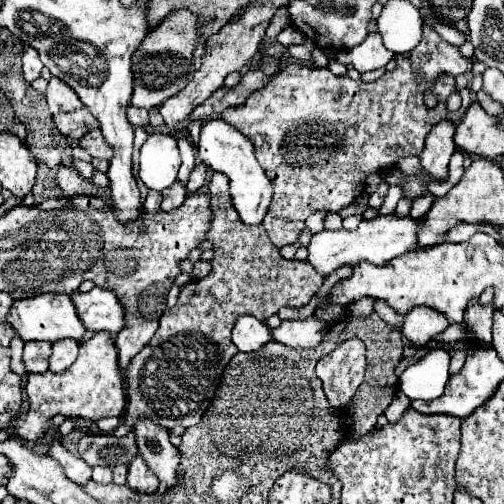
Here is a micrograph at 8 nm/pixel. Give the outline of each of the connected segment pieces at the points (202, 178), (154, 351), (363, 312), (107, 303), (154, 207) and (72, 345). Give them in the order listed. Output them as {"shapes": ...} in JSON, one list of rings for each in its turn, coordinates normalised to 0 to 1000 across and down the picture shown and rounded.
{"shapes":[[[[393,323],[393,327],[381,335],[377,355],[373,355],[373,363],[369,363],[373,383],[389,383],[393,375],[401,375],[401,371],[409,367],[409,359],[413,359],[413,331],[409,331],[405,323]]],[[[425,343],[413,363],[421,387],[421,450],[413,474],[425,482],[421,542],[397,558],[361,569],[353,601],[325,617],[310,665],[254,724],[254,812],[246,839],[266,843],[274,831],[302,831],[325,851],[393,843],[425,776],[440,752],[452,716],[472,700],[456,677],[456,657],[476,625],[528,633],[556,609],[599,609],[639,569],[643,546],[631,546],[607,518],[560,514],[536,482],[520,446],[496,450],[464,419],[452,355]]],[[[718,593],[718,597],[698,601],[690,613],[694,613],[694,621],[706,625],[706,629],[730,629],[730,625],[738,621],[738,605],[742,605],[738,593]]],[[[187,569],[179,581],[143,581],[155,629],[175,657],[214,657],[234,665],[250,641],[250,617],[226,577]]],[[[294,379],[294,391],[286,399],[286,419],[290,423],[313,423],[317,419],[317,383],[313,379]]],[[[119,673],[103,685],[103,708],[99,708],[99,736],[115,740],[135,732],[155,708],[155,681],[147,673]]]]}

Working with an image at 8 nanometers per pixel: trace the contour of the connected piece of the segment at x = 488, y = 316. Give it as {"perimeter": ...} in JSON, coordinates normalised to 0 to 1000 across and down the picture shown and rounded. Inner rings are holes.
{"perimeter":[[[972,597],[968,605],[956,601],[933,601],[921,625],[921,641],[933,649],[940,669],[956,677],[960,685],[976,685],[976,629],[984,621],[980,601]]]}

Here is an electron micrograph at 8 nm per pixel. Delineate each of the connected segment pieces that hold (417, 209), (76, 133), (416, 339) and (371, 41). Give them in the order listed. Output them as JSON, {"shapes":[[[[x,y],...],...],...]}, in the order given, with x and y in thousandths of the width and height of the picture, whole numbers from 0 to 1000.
{"shapes":[[[[849,387],[849,391],[837,391],[837,395],[825,395],[825,403],[821,403],[817,415],[813,415],[813,427],[817,427],[821,435],[837,435],[837,431],[849,423],[849,415],[853,415],[853,407],[857,407],[861,395],[865,395],[861,387]]],[[[175,212],[139,220],[139,224],[111,224],[103,236],[107,236],[115,260],[139,276],[163,276],[163,268],[198,252],[194,236],[179,224]]],[[[823,609],[813,625],[802,629],[802,653],[798,661],[825,685],[841,688],[861,665],[877,661],[889,649],[889,633],[873,625],[869,617],[851,609]]],[[[734,65],[722,85],[706,89],[702,97],[683,97],[667,109],[667,117],[683,129],[698,129],[706,141],[742,141],[754,133],[766,133],[766,125],[782,113],[778,101],[770,101],[758,85],[754,65]]]]}

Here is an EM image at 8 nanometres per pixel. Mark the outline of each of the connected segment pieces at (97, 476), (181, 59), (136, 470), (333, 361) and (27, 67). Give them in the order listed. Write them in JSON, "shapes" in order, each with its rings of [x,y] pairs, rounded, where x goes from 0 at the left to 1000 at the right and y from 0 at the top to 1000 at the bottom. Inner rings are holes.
{"shapes":[[[[187,927],[183,950],[190,958],[222,958],[222,931],[218,927]]],[[[353,18],[333,26],[321,46],[302,58],[286,81],[274,89],[274,97],[262,109],[262,149],[266,149],[266,173],[262,173],[262,212],[286,212],[302,216],[321,208],[329,196],[345,192],[377,157],[385,153],[385,97],[397,81],[397,58],[393,58],[393,34],[369,18]]],[[[270,903],[254,927],[258,927],[254,931],[254,962],[266,974],[282,974],[282,978],[310,978],[313,974],[313,950],[298,935],[298,927],[290,927],[290,919],[278,903]]],[[[690,673],[627,720],[627,744],[663,812],[687,804],[718,760],[726,728],[722,700],[726,688],[714,673]]],[[[52,93],[48,97],[48,109],[44,109],[44,137],[48,137],[48,157],[56,165],[63,165],[67,157],[79,153],[79,141],[83,141],[83,121],[75,113],[75,101],[67,101],[67,93]]]]}

